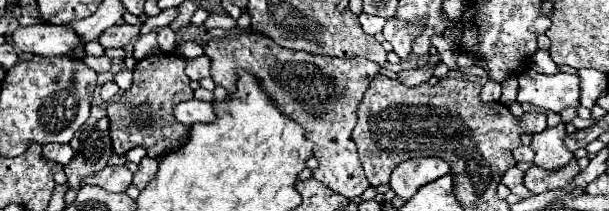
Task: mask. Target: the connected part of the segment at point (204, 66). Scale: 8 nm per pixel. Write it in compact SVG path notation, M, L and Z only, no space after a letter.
M206 55L190 59L186 65L186 75L196 81L200 81L202 77L208 77L210 75L210 59Z

